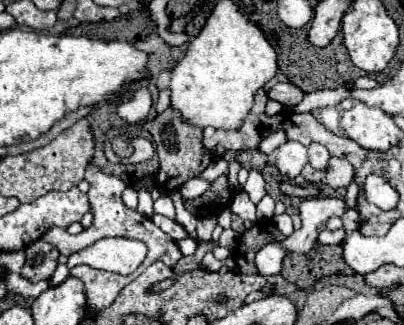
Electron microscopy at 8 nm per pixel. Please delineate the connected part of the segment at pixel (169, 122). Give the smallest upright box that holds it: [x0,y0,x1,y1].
[144,108,214,192]

